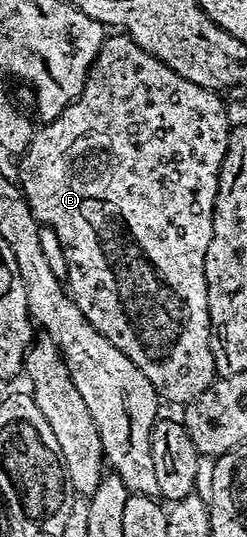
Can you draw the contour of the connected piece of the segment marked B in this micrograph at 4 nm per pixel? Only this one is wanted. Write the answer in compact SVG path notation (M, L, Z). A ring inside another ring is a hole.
M116 32L105 37L100 45L96 61L92 63L84 91L76 101L66 107L55 120L44 126L32 138L31 144L23 154L19 155L20 178L18 185L23 190L26 200L32 209L32 215L41 226L54 228L58 232L58 240L62 240L62 252L66 252L68 277L66 289L72 295L78 308L82 308L82 316L118 348L130 360L134 360L134 368L150 380L157 394L165 403L193 402L202 392L211 388L218 375L216 373L216 354L212 350L212 321L208 311L208 285L206 284L206 248L210 248L210 240L214 232L214 208L220 184L220 169L228 151L228 110L219 93L207 90L198 84L190 84L174 68L162 64L150 52L146 52L133 38L123 32Z

